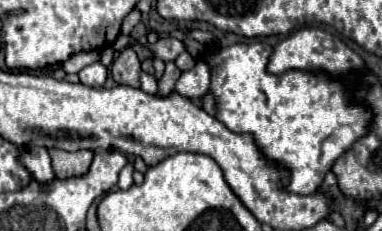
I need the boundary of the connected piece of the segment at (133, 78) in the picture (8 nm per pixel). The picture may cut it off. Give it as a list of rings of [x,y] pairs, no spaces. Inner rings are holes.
[[[133,49],[121,51],[111,65],[111,75],[117,85],[139,87],[139,73],[141,73],[141,63]]]

